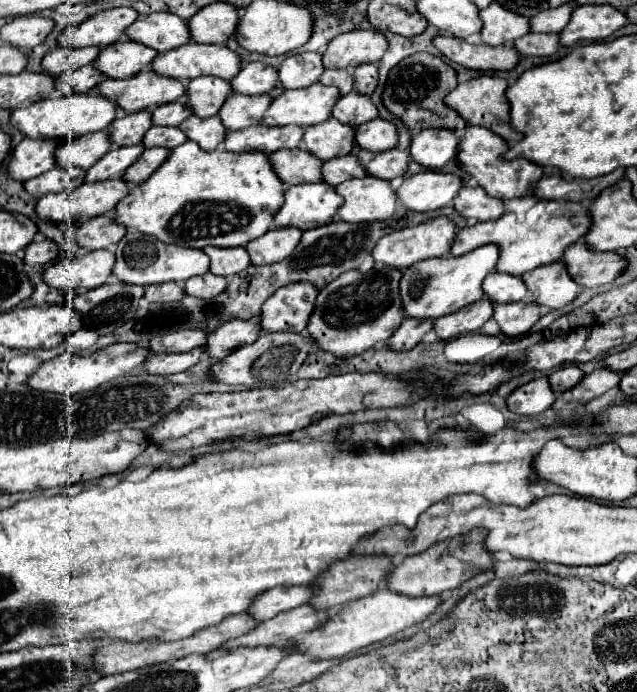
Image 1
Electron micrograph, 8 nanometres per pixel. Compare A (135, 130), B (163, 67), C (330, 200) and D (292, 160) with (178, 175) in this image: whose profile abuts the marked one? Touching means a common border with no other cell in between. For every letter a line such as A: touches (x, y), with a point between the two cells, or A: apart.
A: apart
B: apart
C: touches (279, 207)
D: touches (275, 171)

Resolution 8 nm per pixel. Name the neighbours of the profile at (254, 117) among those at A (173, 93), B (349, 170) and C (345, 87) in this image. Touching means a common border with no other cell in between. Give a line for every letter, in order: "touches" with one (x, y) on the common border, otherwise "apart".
A: apart
B: apart
C: apart

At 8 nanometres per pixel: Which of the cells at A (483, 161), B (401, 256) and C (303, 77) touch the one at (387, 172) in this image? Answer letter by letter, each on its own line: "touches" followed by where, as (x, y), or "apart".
A: apart
B: apart
C: apart

